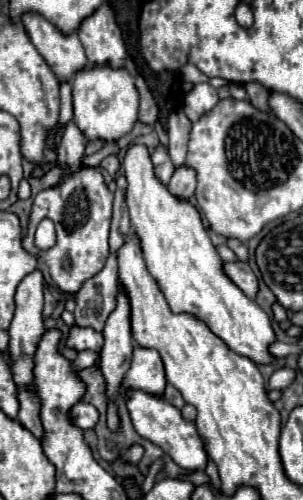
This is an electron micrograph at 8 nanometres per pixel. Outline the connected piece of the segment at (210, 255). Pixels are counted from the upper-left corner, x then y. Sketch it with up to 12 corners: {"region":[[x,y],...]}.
{"region":[[144,144],[124,174],[132,230],[172,312],[270,362],[268,314],[222,272],[200,212]]}

